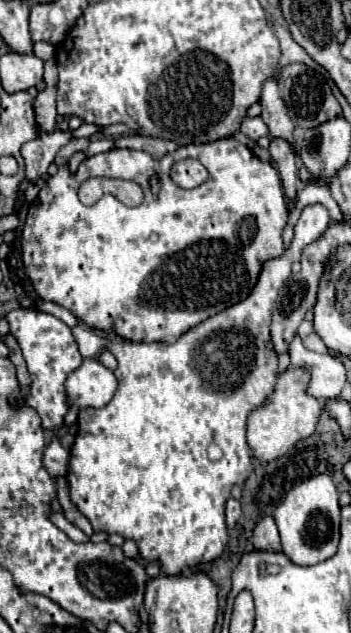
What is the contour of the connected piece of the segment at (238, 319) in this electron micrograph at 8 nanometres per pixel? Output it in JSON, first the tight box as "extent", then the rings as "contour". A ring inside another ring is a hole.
{"extent":[67,205,329,575],"contour":[[[307,205],[293,227],[293,239],[285,253],[261,265],[251,295],[227,307],[227,311],[205,319],[175,343],[133,343],[121,339],[107,341],[105,345],[117,359],[113,373],[119,387],[105,407],[89,407],[79,413],[79,433],[71,447],[67,471],[71,501],[91,521],[95,531],[119,533],[123,539],[133,539],[139,547],[139,555],[147,561],[161,563],[165,575],[181,575],[187,567],[211,563],[221,557],[227,545],[225,499],[229,499],[231,487],[243,485],[251,471],[245,421],[255,407],[263,405],[263,399],[273,391],[277,379],[277,355],[269,339],[271,307],[291,275],[291,265],[301,259],[309,243],[321,237],[329,219],[323,205]],[[211,445],[221,449],[221,459],[209,459],[207,449]]]}

